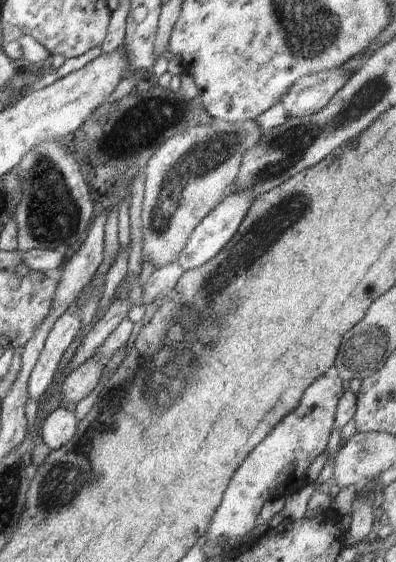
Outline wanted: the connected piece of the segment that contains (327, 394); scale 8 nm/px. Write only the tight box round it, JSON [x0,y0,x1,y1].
[207,372,345,546]

